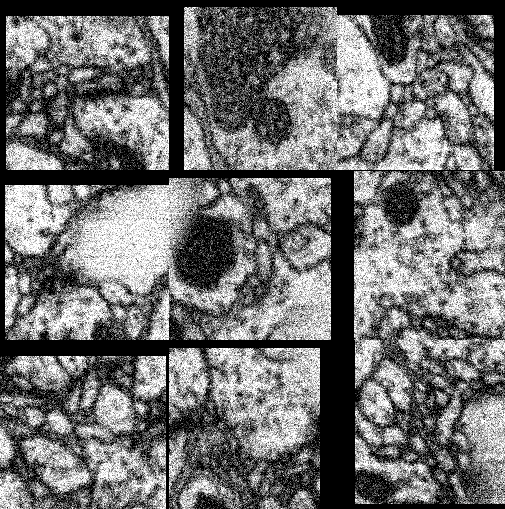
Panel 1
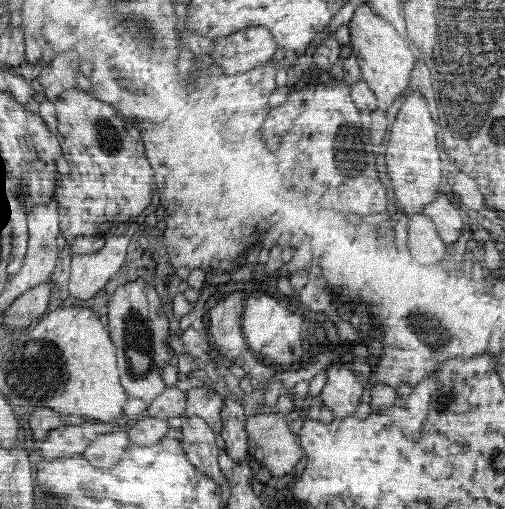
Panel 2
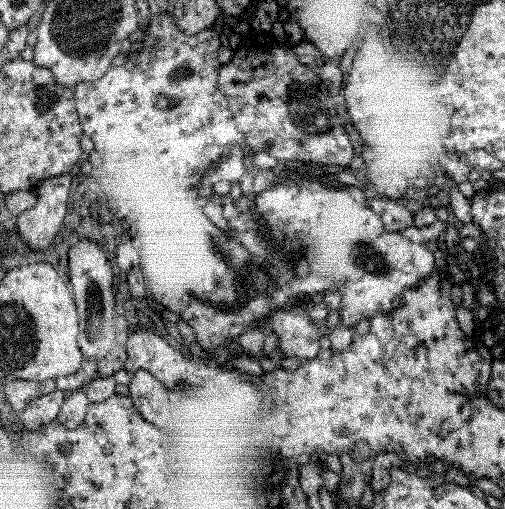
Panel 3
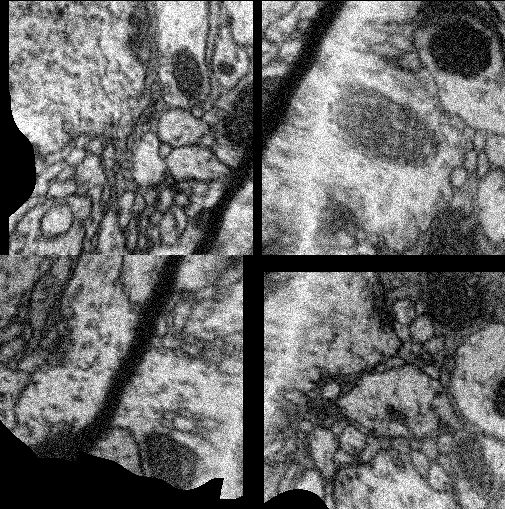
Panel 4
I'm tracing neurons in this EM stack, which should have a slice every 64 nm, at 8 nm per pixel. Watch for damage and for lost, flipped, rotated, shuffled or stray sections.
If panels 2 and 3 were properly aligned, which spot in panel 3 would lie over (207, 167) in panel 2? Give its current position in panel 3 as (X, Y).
(140, 119)

